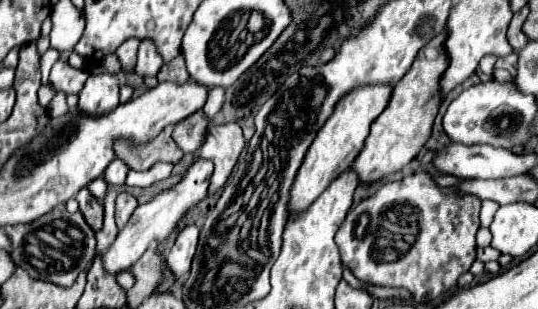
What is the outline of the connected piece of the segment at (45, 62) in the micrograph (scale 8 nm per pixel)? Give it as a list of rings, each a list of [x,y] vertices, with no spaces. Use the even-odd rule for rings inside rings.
[[[50,48],[42,58],[40,58],[40,70],[42,70],[42,84],[48,84],[48,74],[50,74],[50,68],[54,66],[54,62],[58,60],[58,52],[54,48]]]

